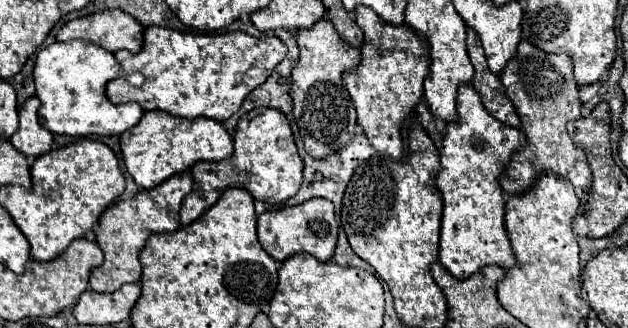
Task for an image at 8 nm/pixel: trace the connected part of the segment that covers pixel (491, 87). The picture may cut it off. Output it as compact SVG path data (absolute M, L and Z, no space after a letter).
M467 29L467 53L469 53L469 59L475 67L475 77L473 77L471 85L481 95L485 109L493 117L497 117L501 123L507 123L507 125L519 129L521 127L519 115L517 115L515 107L511 105L511 101L507 99L505 89L501 85L501 79L489 71L485 51L483 51L481 41L473 29Z

